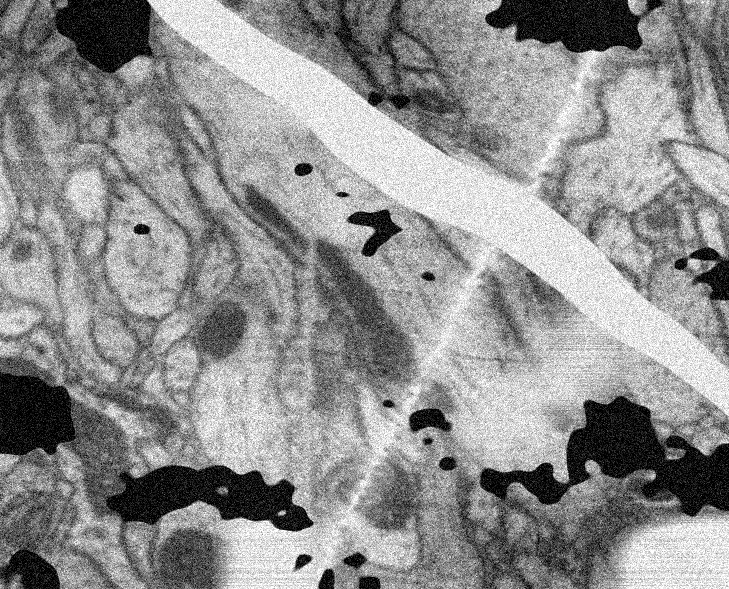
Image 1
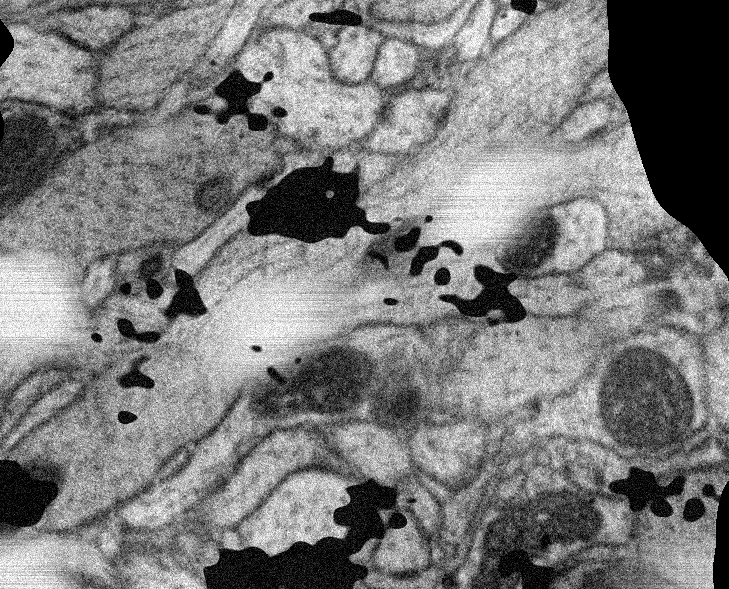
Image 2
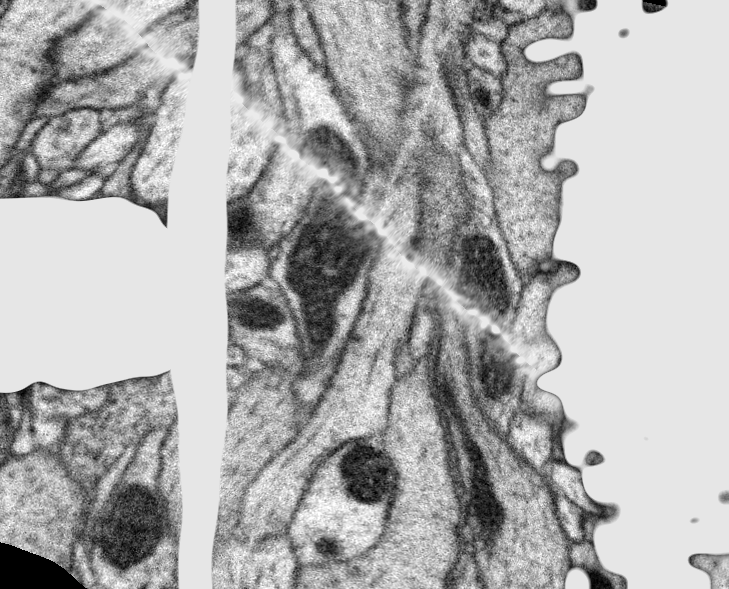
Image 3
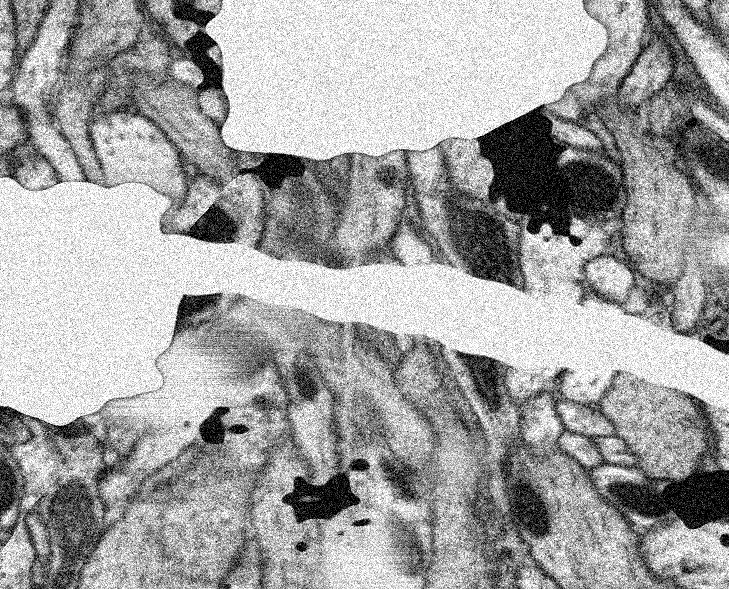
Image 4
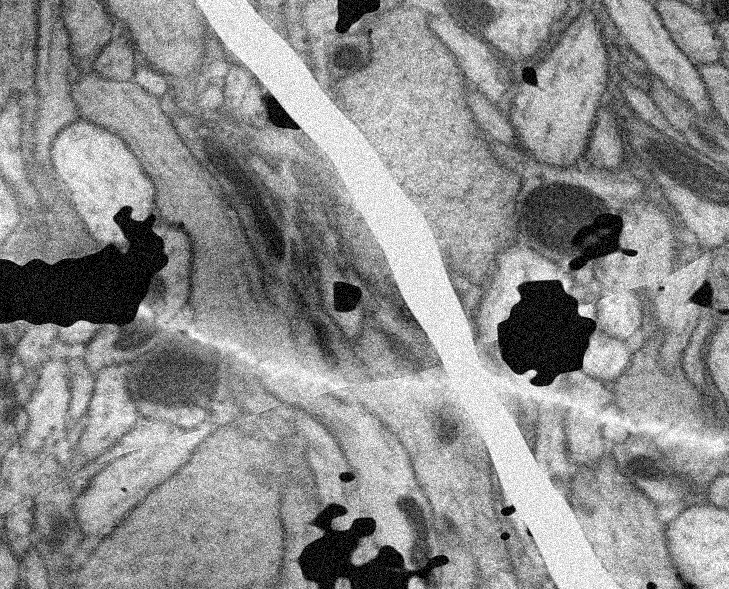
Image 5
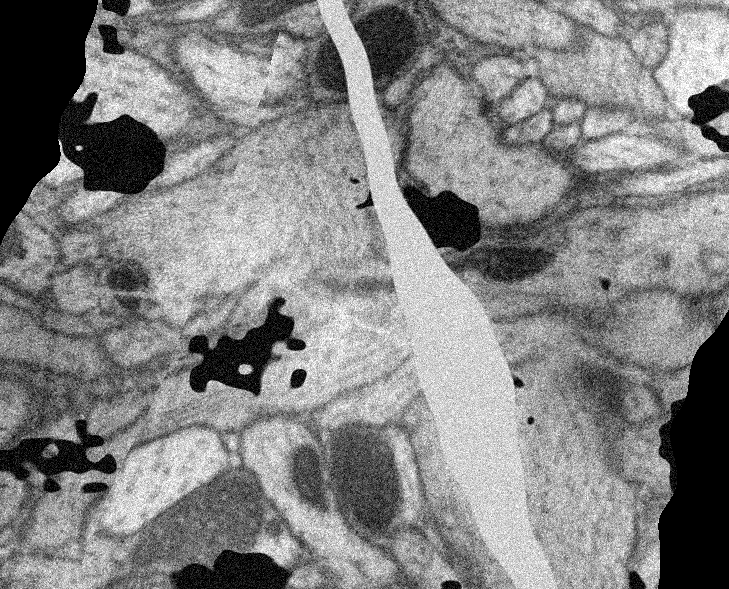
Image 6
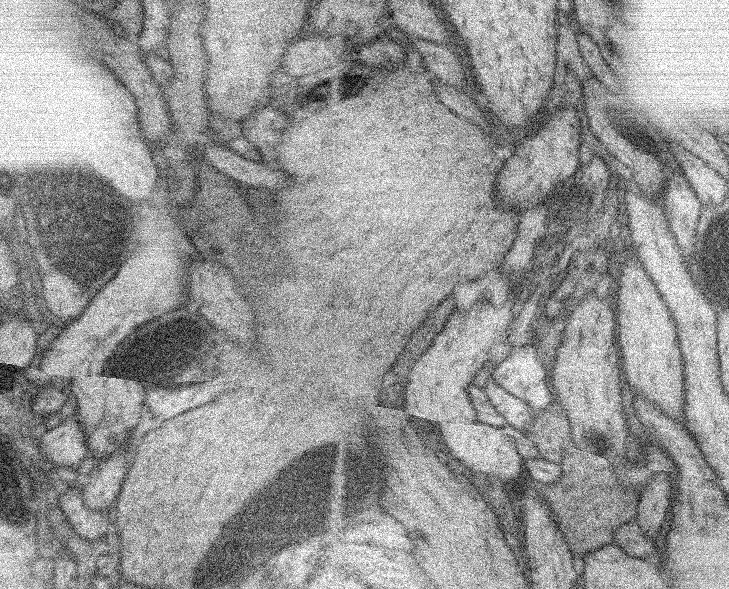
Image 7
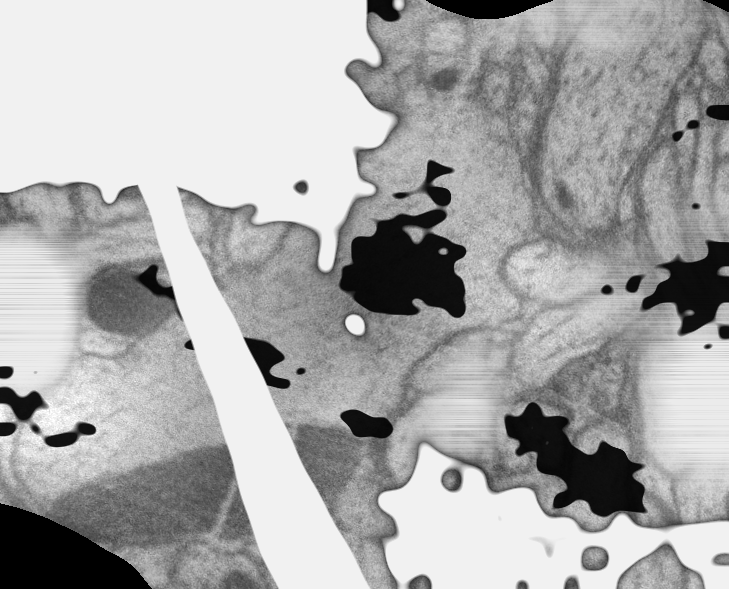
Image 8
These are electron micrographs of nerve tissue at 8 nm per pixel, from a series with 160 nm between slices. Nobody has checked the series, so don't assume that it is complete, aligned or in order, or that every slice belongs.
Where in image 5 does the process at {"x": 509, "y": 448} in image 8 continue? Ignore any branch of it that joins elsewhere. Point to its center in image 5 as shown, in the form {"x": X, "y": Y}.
{"x": 603, "y": 357}

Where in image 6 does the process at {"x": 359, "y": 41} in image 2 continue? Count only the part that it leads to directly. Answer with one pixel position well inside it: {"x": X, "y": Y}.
{"x": 501, "y": 74}

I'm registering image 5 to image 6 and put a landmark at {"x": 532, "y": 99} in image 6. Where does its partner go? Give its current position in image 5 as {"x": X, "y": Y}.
{"x": 596, "y": 374}

